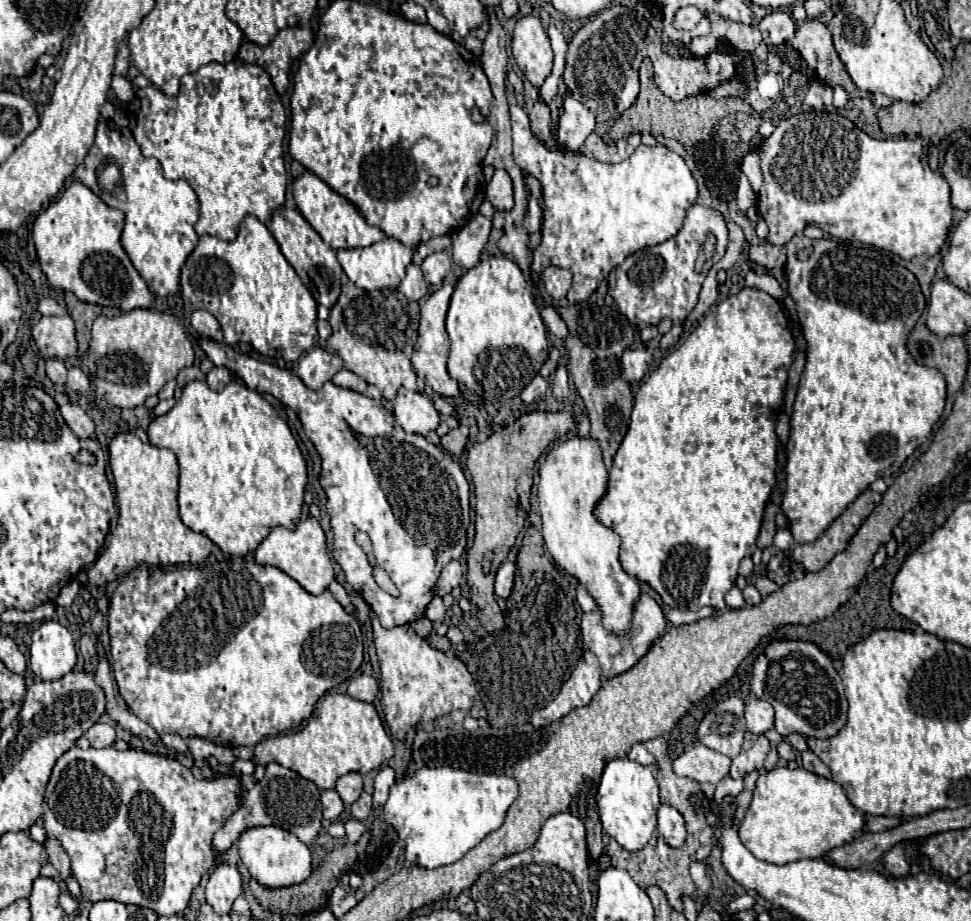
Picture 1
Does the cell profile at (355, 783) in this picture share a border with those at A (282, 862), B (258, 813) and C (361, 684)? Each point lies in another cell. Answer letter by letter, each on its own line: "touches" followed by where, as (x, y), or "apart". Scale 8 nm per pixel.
A: apart
B: apart
C: apart

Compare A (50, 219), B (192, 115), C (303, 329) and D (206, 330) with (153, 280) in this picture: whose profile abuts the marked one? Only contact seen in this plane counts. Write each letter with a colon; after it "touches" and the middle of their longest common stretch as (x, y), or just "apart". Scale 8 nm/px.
A: touches (120, 233)
B: touches (171, 179)
C: touches (184, 263)
D: apart

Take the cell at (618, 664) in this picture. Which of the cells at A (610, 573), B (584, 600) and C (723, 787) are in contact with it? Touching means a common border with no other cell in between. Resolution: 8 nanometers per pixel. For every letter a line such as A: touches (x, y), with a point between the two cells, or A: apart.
A: touches (630, 621)
B: touches (590, 611)
C: apart

